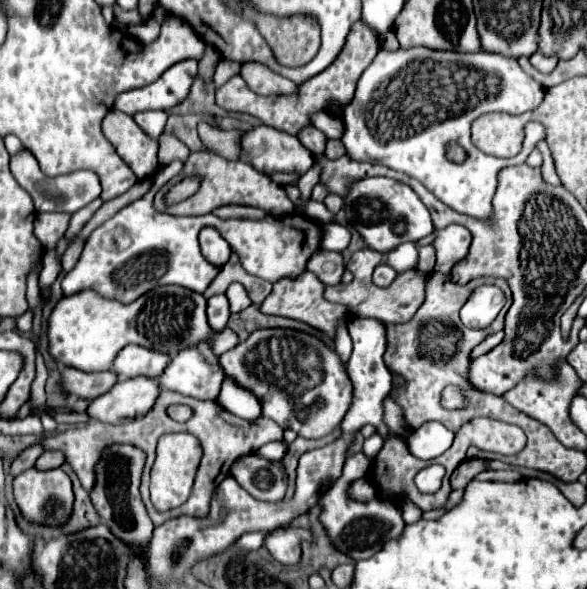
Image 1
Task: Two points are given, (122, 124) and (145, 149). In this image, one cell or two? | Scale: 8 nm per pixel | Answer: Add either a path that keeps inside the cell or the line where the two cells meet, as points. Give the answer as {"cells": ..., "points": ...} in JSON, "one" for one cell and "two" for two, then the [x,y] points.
{"cells":"one","points":[[142,149]]}

